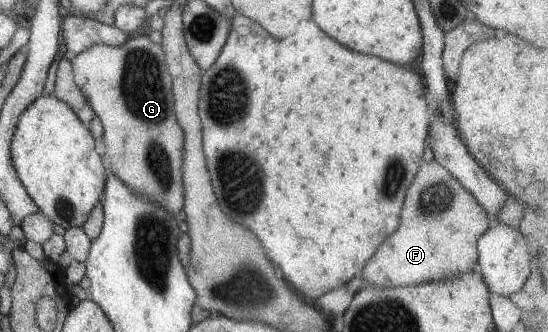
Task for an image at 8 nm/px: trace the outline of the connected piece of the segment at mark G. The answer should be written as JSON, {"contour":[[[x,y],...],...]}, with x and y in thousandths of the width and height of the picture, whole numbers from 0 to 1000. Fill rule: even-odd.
{"contour":[[[235,105],[223,136],[168,136],[128,169],[128,196],[135,256],[186,370],[192,500],[245,581],[323,648],[336,611],[328,515],[336,401],[318,346],[314,238],[299,196],[296,142],[266,105]]]}

